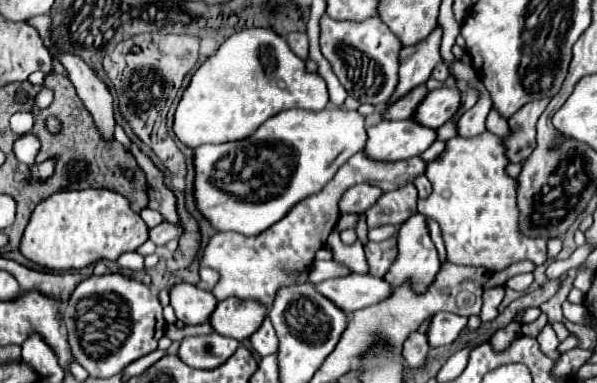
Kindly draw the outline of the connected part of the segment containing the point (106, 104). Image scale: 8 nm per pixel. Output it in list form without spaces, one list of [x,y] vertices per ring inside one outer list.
[[[60,53],[60,61],[66,67],[78,97],[82,99],[98,131],[102,133],[102,139],[106,143],[114,141],[116,121],[114,121],[114,109],[112,109],[112,95],[108,93],[106,85],[94,75],[94,71],[80,57],[70,53]]]

